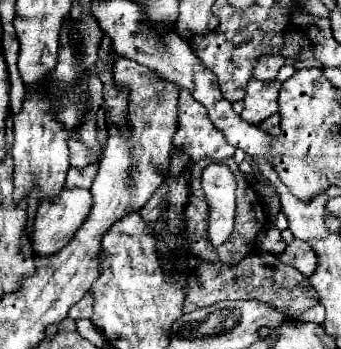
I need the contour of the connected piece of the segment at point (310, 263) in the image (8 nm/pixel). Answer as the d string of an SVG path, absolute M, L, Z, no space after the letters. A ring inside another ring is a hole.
M295 239L293 243L289 243L287 251L279 257L279 261L285 263L285 265L295 267L305 277L311 277L315 273L315 269L317 269L317 255L301 239Z

